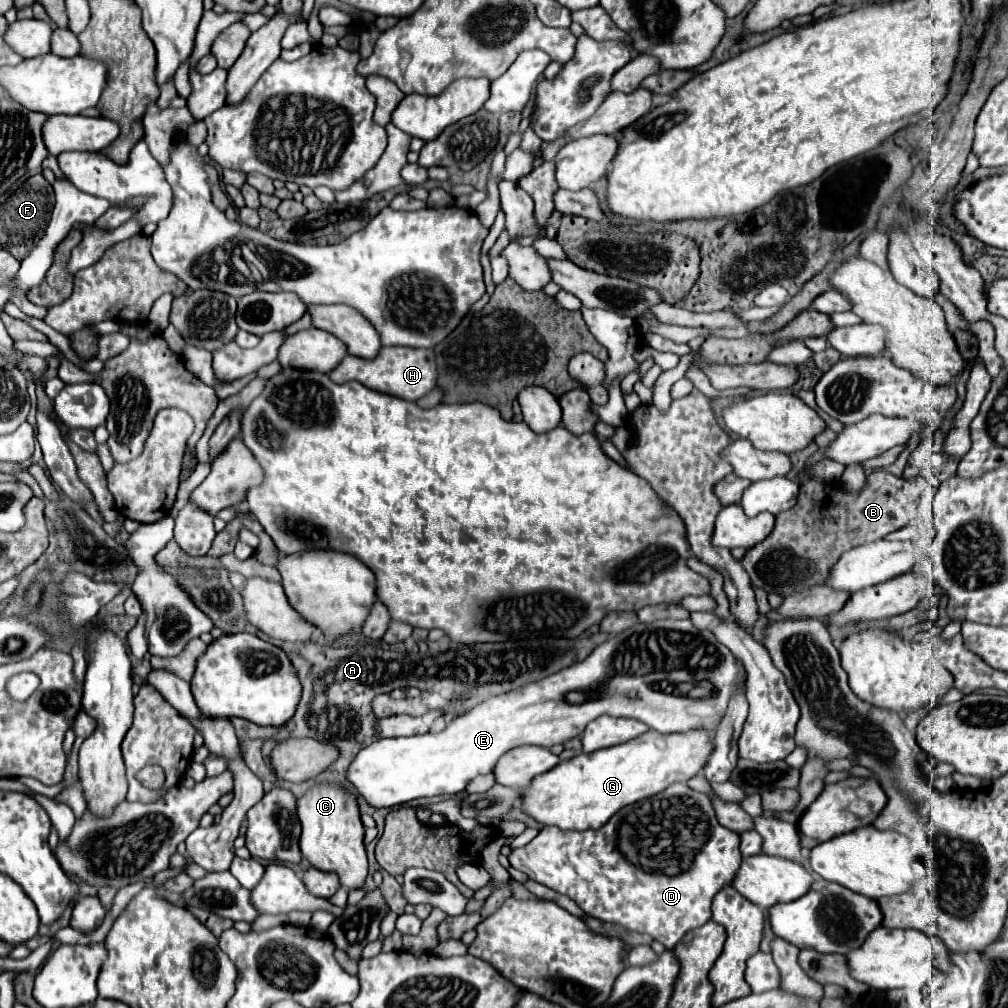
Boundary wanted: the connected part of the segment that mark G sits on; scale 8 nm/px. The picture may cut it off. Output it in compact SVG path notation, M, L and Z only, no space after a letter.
M647 731L645 735L621 743L617 747L607 747L605 751L595 753L579 753L577 757L569 761L561 761L557 767L547 771L545 775L537 775L529 787L519 789L521 793L521 809L533 817L535 821L543 825L557 825L561 831L585 831L585 829L599 829L603 827L619 809L647 799L651 795L657 795L659 791L665 791L673 783L685 783L687 779L701 773L707 757L711 753L711 741L709 733L705 731L687 731L687 733L657 733Z

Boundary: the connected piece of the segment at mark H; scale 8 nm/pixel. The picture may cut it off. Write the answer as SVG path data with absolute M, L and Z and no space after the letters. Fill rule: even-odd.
M383 347L375 359L361 359L347 355L339 367L335 367L329 377L335 383L359 381L373 391L395 395L407 401L417 401L425 397L437 385L437 363L431 349L413 349L413 347Z

